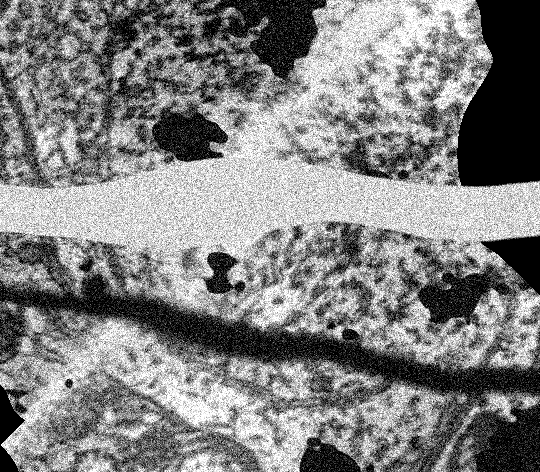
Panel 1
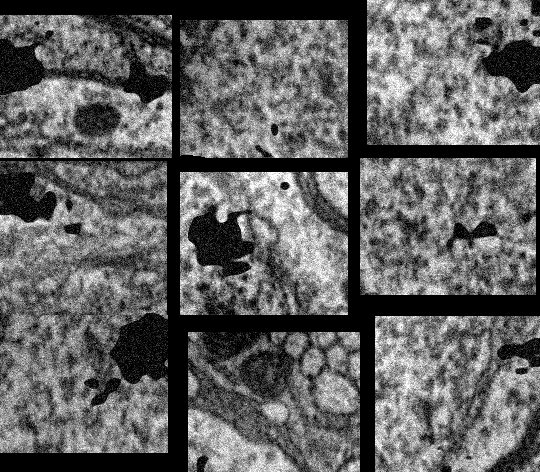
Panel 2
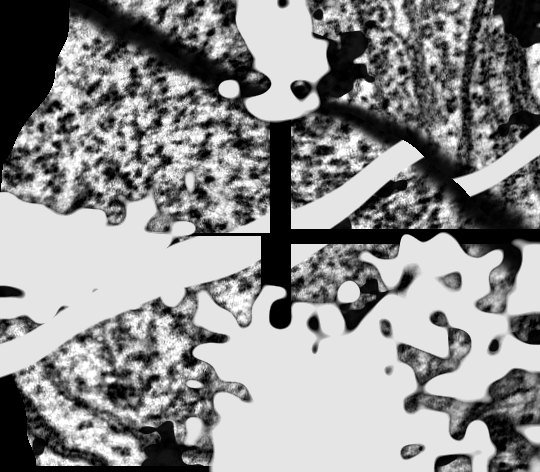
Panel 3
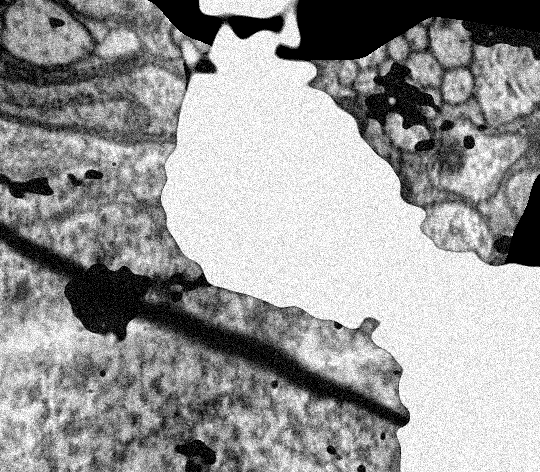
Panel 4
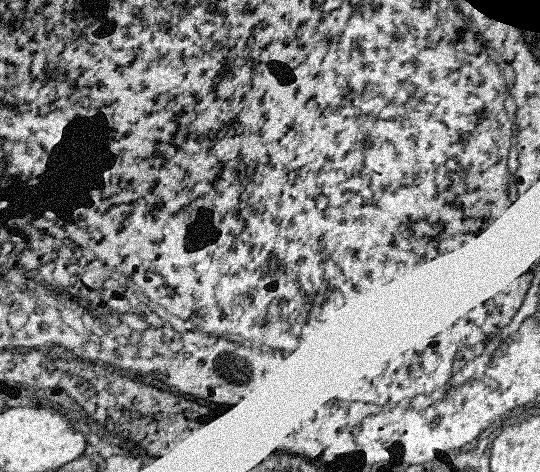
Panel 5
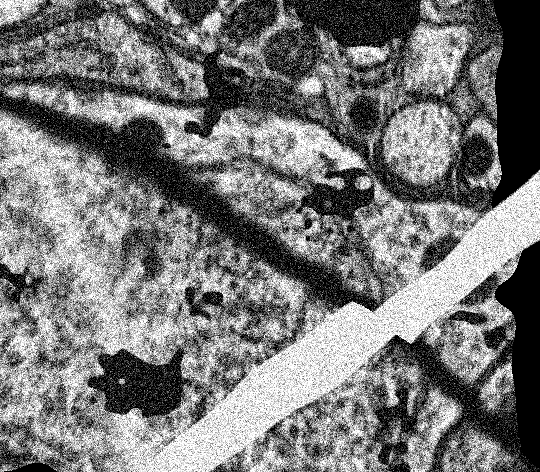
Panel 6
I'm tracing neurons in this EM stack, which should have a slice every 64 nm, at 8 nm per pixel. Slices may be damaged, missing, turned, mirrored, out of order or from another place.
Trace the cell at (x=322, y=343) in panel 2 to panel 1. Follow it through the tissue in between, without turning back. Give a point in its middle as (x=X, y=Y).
(x=37, y=471)

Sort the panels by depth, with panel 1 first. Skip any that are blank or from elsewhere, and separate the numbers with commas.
1, 4, 3, 6, 5, 2

